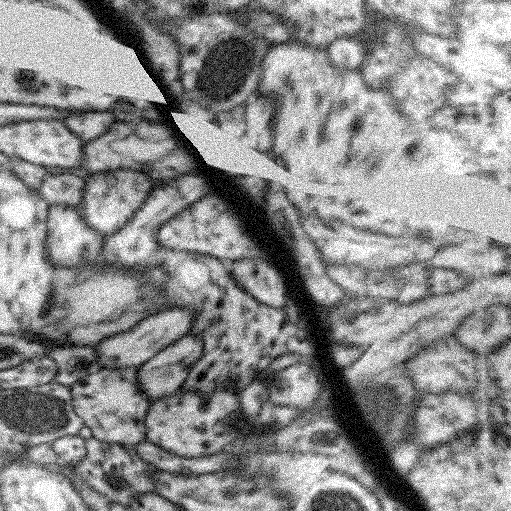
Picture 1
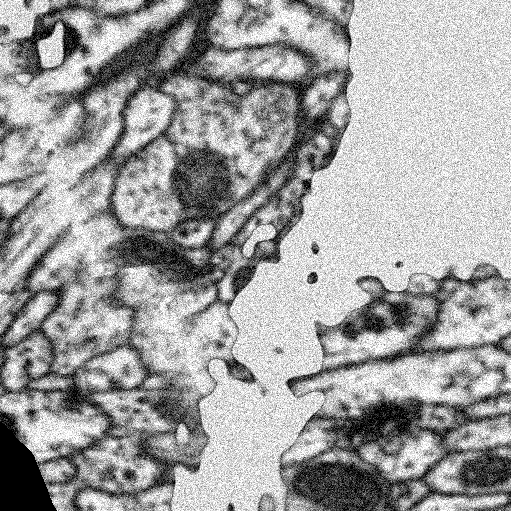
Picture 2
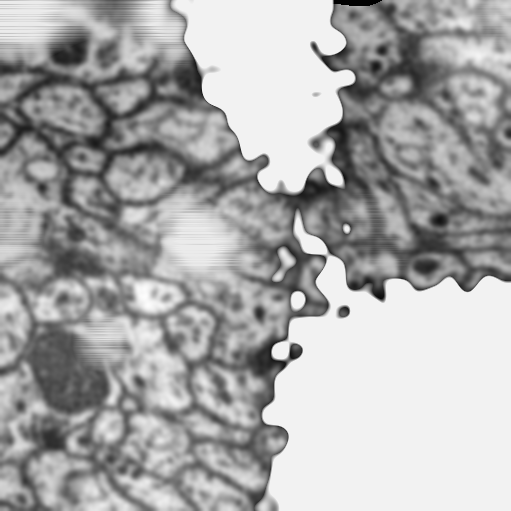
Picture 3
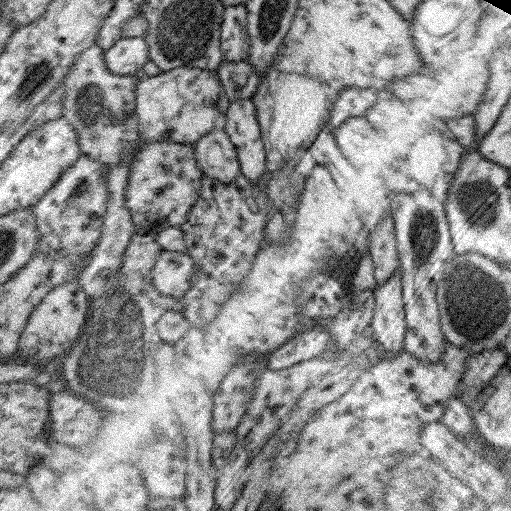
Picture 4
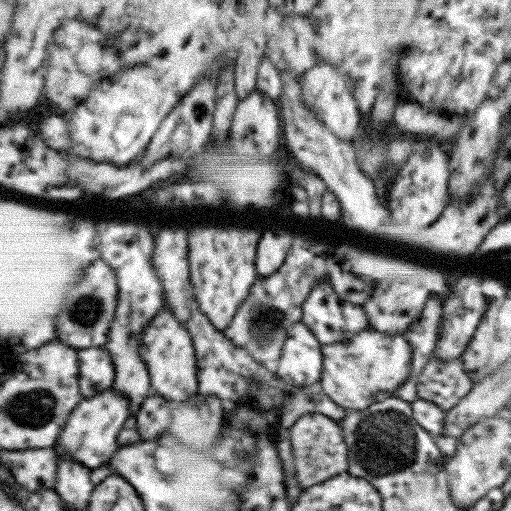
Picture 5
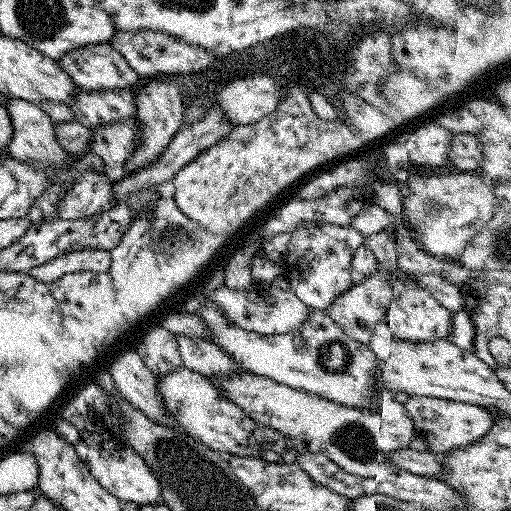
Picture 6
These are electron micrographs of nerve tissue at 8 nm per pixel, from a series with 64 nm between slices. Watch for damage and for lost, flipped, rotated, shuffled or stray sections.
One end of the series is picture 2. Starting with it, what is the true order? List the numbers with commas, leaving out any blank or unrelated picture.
2, 6, 5, 3, 1, 4

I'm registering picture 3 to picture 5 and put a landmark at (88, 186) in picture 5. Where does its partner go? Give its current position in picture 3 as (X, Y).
(349, 123)

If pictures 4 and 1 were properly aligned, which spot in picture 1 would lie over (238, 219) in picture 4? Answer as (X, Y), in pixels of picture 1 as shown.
(235, 328)

